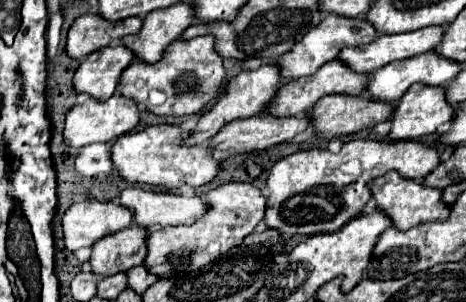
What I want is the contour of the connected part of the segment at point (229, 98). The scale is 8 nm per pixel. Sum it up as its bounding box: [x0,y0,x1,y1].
[185,65,285,145]

